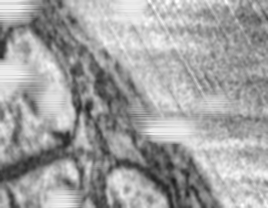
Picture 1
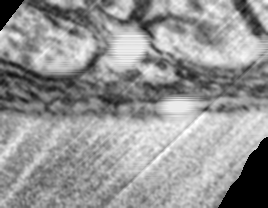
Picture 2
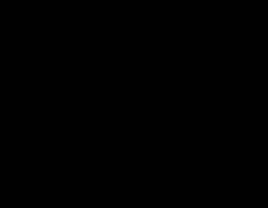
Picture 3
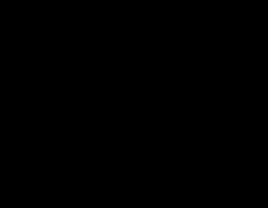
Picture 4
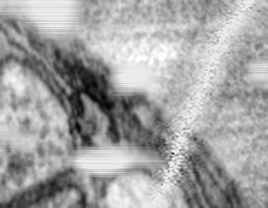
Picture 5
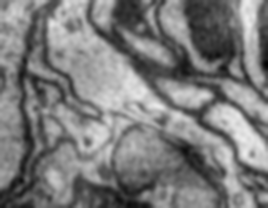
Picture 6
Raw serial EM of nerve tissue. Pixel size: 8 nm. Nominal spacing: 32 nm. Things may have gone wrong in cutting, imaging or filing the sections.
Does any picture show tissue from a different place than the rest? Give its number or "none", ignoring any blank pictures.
6

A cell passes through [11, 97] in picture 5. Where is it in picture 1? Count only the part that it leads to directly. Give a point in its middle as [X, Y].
[31, 103]

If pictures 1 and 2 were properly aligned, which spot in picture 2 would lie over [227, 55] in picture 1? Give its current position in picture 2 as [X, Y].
[117, 207]

